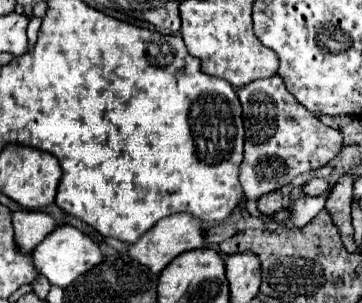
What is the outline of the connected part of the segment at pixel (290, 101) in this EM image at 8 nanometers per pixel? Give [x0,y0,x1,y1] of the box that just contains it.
[236,74,342,200]

